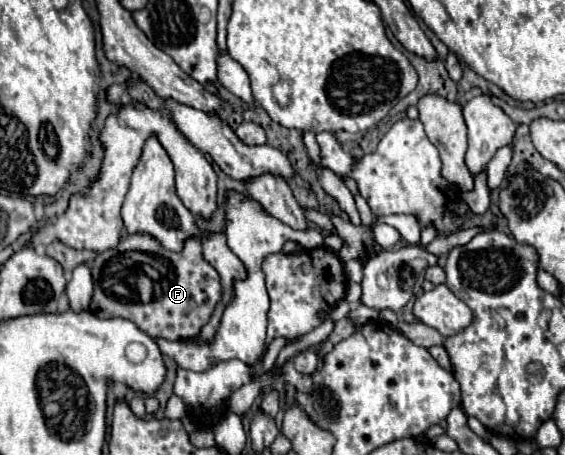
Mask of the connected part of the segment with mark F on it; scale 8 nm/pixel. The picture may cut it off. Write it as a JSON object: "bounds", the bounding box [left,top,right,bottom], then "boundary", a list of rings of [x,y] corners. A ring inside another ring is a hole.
{"bounds":[90,233,220,339],"boundary":[[[148,233],[128,235],[118,247],[98,253],[92,263],[94,297],[90,311],[102,319],[124,317],[136,323],[152,339],[192,339],[200,333],[202,325],[210,319],[216,303],[220,301],[220,277],[216,269],[204,261],[202,245],[196,239],[186,239],[184,249],[174,253],[160,245]],[[144,273],[152,279],[152,297],[142,301],[134,275]]]}

